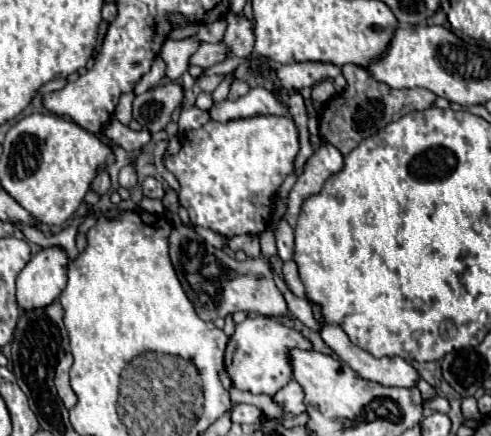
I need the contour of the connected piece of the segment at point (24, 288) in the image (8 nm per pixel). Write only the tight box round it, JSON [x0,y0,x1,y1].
[17,247,67,309]

